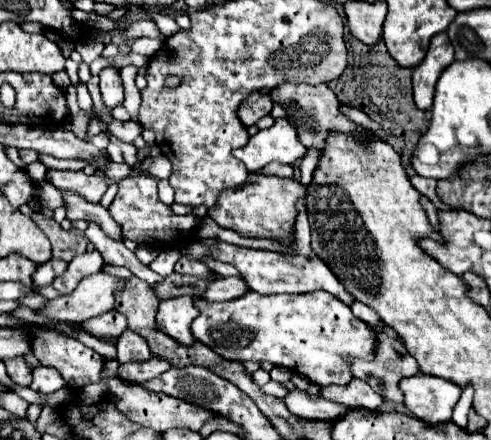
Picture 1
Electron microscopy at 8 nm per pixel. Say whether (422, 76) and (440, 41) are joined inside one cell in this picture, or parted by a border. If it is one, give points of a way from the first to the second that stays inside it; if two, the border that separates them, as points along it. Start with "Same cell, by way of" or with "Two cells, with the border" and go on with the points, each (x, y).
Same cell, by way of (432, 47)

